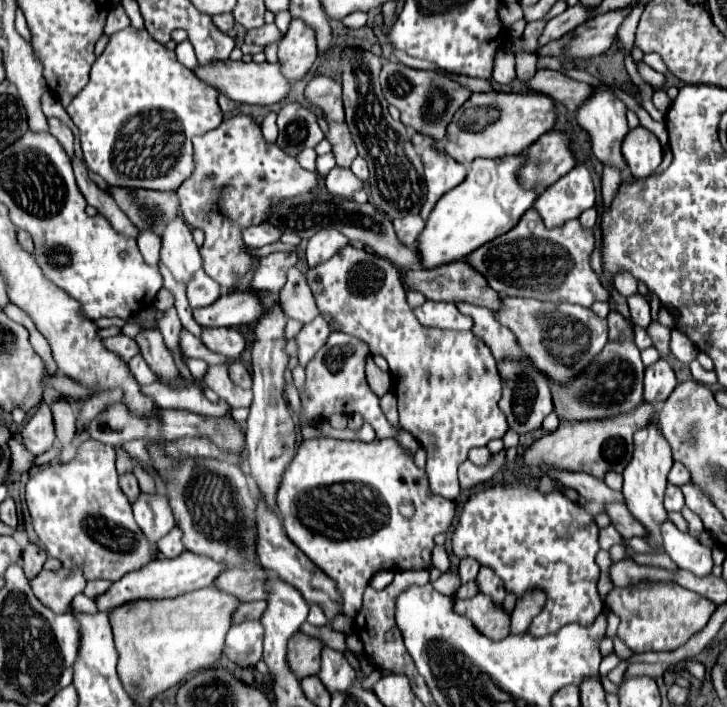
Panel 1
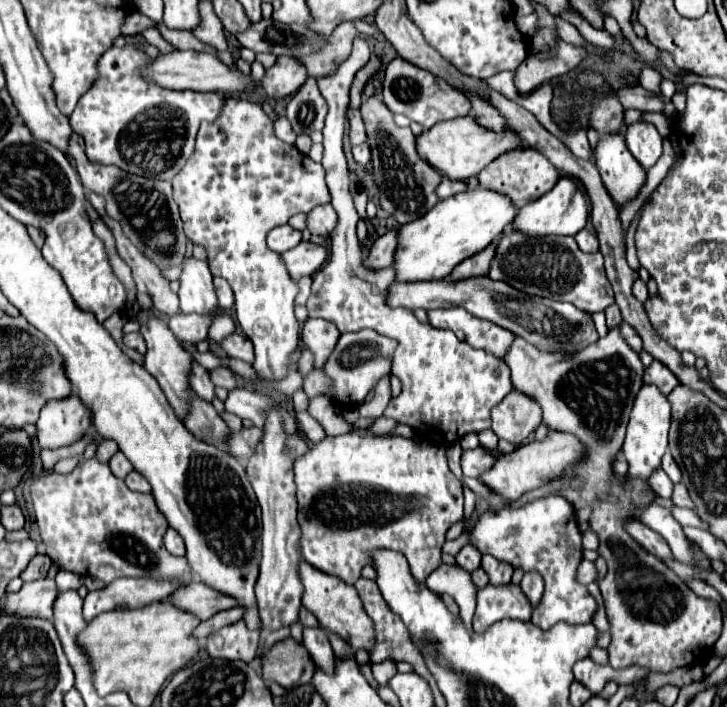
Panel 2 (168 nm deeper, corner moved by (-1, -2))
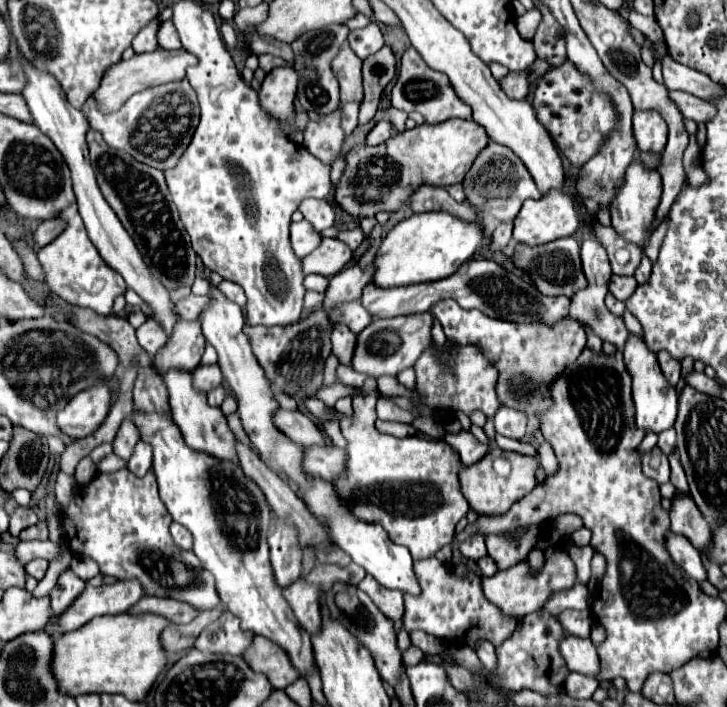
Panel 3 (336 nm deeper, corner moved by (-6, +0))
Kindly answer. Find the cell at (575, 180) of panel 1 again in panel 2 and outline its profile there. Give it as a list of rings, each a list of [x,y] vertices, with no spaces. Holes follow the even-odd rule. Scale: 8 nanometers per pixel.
[[[565,175],[557,181],[557,185],[549,193],[521,207],[517,213],[517,221],[513,221],[513,227],[529,235],[577,235],[587,225],[587,219],[589,219],[587,195],[577,179]]]

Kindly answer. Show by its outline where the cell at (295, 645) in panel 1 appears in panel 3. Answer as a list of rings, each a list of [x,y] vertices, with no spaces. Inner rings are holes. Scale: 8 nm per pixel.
[[[254,637],[252,645],[244,651],[244,661],[254,673],[266,675],[274,689],[286,689],[298,679],[298,671],[294,671],[288,655],[266,637]]]

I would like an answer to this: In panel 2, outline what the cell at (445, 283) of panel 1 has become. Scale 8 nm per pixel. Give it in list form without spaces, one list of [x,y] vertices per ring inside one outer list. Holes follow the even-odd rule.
[[[497,241],[493,245],[489,245],[489,249],[481,251],[481,253],[475,253],[473,257],[465,259],[463,263],[459,263],[451,275],[447,277],[449,281],[463,281],[463,279],[469,279],[469,277],[485,277],[489,273],[489,261],[493,257],[493,249],[495,249]]]

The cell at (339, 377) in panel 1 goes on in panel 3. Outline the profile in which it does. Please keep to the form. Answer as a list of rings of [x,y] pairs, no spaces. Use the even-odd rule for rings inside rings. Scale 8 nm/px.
[[[428,311],[392,317],[392,319],[374,319],[362,333],[358,333],[352,367],[374,379],[378,379],[380,375],[396,377],[406,367],[412,367],[418,361],[418,357],[430,347],[432,323],[434,323],[434,317]]]

